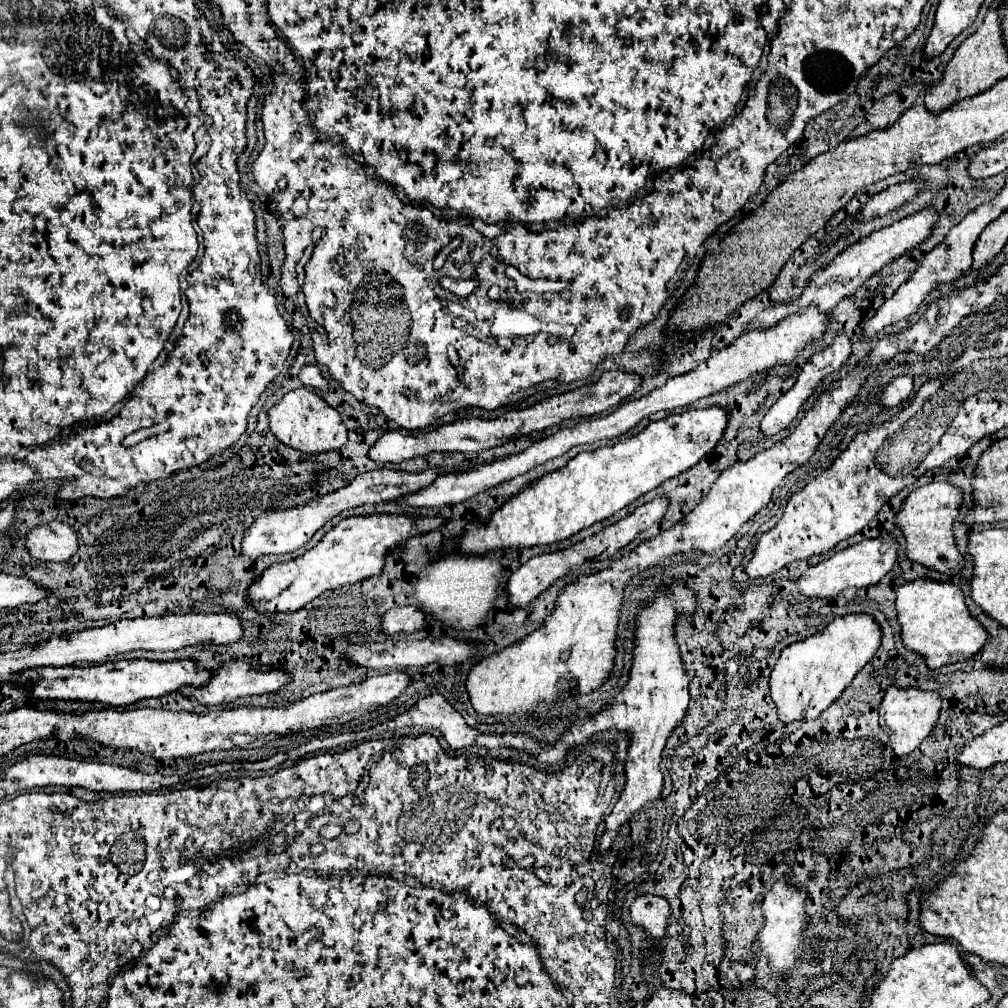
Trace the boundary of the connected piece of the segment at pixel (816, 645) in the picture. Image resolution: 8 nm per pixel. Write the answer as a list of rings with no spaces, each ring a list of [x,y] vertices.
[[[845,614],[845,616],[835,616],[821,632],[787,646],[781,652],[771,674],[771,698],[779,708],[779,720],[785,724],[795,722],[799,718],[815,720],[825,708],[829,708],[841,696],[841,692],[851,684],[855,674],[875,656],[879,644],[881,644],[881,626],[875,622],[873,616]]]

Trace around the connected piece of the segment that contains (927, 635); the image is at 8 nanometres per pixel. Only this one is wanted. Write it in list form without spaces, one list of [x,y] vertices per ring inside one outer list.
[[[917,578],[907,582],[897,590],[895,608],[905,646],[921,654],[931,670],[967,660],[989,642],[987,630],[975,616],[971,616],[963,590],[953,582],[939,582],[933,578]]]

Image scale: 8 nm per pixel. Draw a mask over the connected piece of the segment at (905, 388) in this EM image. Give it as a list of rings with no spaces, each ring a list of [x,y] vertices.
[[[899,376],[885,388],[885,394],[881,394],[881,404],[883,406],[899,406],[901,402],[911,398],[911,392],[913,392],[913,378]]]

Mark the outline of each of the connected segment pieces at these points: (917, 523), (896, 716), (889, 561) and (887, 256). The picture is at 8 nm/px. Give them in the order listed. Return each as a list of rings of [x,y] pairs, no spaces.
[[[931,482],[909,494],[909,498],[903,504],[903,510],[899,512],[899,520],[897,520],[897,524],[901,526],[905,540],[907,540],[907,558],[909,560],[935,568],[949,576],[959,574],[963,570],[965,558],[957,550],[955,536],[953,536],[953,524],[959,516],[961,502],[963,502],[961,488],[957,488],[949,482]]]
[[[891,686],[887,688],[879,708],[879,724],[891,736],[891,748],[895,750],[895,754],[905,756],[911,754],[929,736],[931,728],[939,720],[939,712],[941,712],[941,698],[937,692]]]
[[[881,534],[879,538],[861,540],[859,544],[853,544],[831,558],[821,560],[819,564],[811,566],[797,582],[805,596],[819,596],[819,598],[835,598],[845,588],[865,588],[871,584],[877,584],[895,564],[897,564],[897,552],[899,544],[891,534]]]
[[[927,208],[927,210],[921,210],[913,216],[907,216],[895,224],[891,224],[889,228],[881,228],[873,234],[869,234],[867,238],[859,240],[857,244],[849,246],[845,252],[841,252],[825,270],[819,270],[811,276],[807,288],[803,290],[803,294],[797,298],[795,304],[789,304],[789,306],[779,306],[779,308],[769,308],[765,310],[761,316],[757,316],[755,322],[751,322],[747,326],[747,330],[753,330],[753,328],[771,328],[773,324],[777,324],[781,318],[793,314],[793,312],[799,312],[803,310],[805,306],[809,304],[817,304],[819,308],[825,308],[825,310],[833,310],[835,304],[839,304],[843,298],[847,296],[853,296],[865,280],[869,280],[873,274],[877,274],[881,268],[889,266],[893,260],[897,260],[899,256],[907,254],[909,250],[917,248],[923,240],[927,240],[935,228],[939,220],[939,214],[937,210],[933,208]]]

